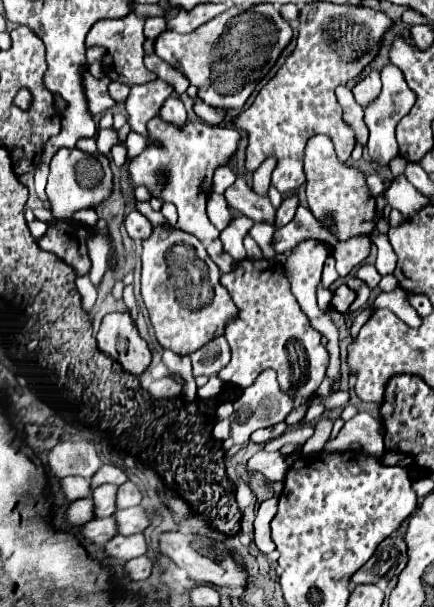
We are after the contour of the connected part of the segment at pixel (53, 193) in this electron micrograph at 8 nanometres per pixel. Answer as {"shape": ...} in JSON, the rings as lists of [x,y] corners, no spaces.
{"shape":[[[60,148],[50,160],[50,176],[46,186],[46,196],[50,204],[50,212],[56,220],[72,218],[78,210],[94,208],[110,198],[112,194],[112,170],[110,160],[102,154],[86,154],[78,148]]]}

